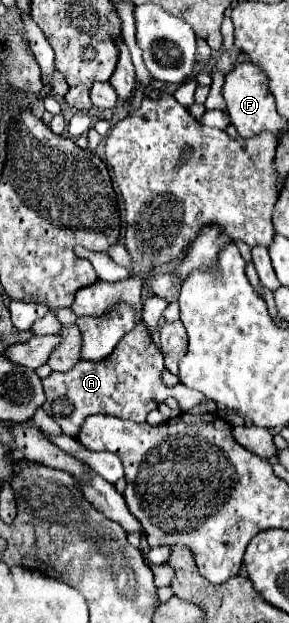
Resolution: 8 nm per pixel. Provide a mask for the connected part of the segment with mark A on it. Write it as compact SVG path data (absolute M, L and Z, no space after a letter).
M139 322L125 338L115 346L109 358L103 358L103 362L87 362L81 360L73 370L69 372L51 372L43 380L45 388L45 412L61 426L63 434L77 436L85 418L91 414L111 414L117 418L127 418L133 422L145 422L145 416L155 410L165 398L173 396L179 402L181 412L191 410L201 400L205 400L203 394L177 384L175 388L167 388L161 382L161 374L165 370L163 354L153 342L153 336L147 334L147 328L143 322Z

